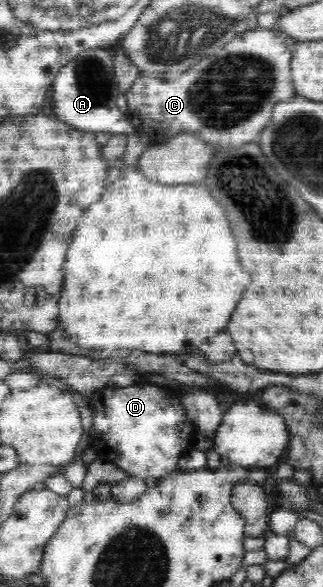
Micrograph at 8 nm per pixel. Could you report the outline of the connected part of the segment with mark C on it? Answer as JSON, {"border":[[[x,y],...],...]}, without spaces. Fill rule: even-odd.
{"border":[[[257,26],[247,30],[225,44],[223,49],[202,58],[199,63],[175,79],[164,80],[140,74],[133,85],[123,93],[128,101],[125,114],[134,129],[151,136],[152,143],[166,141],[177,133],[195,132],[203,141],[215,145],[219,151],[239,149],[239,145],[249,141],[253,143],[261,135],[277,104],[297,95],[290,72],[290,61],[297,44],[298,39],[274,28],[264,29]]]}

